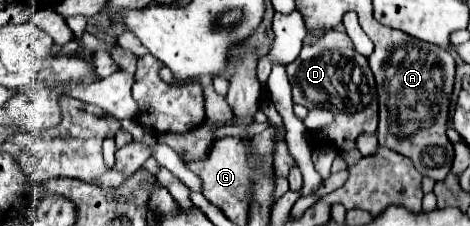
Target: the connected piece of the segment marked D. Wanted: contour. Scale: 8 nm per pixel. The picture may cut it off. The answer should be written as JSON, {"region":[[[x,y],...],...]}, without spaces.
{"region":[[[330,29],[322,39],[312,45],[304,45],[298,59],[286,65],[286,75],[292,85],[294,104],[308,109],[324,107],[334,113],[332,125],[328,129],[312,131],[312,143],[330,145],[336,151],[350,151],[356,147],[356,137],[362,133],[374,133],[378,127],[378,93],[374,85],[374,75],[368,67],[368,59],[362,57],[350,37],[344,31]]]}

